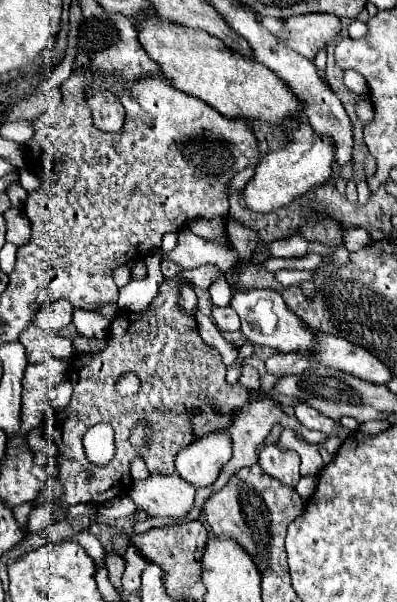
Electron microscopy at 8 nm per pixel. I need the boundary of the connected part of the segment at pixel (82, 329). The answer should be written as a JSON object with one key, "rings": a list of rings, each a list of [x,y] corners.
{"rings":[[[75,310],[73,324],[75,324],[77,332],[85,338],[107,338],[109,336],[109,322],[103,316],[99,316],[97,312]]]}

